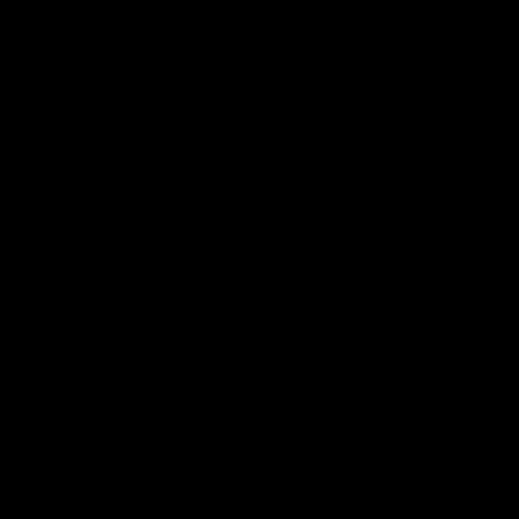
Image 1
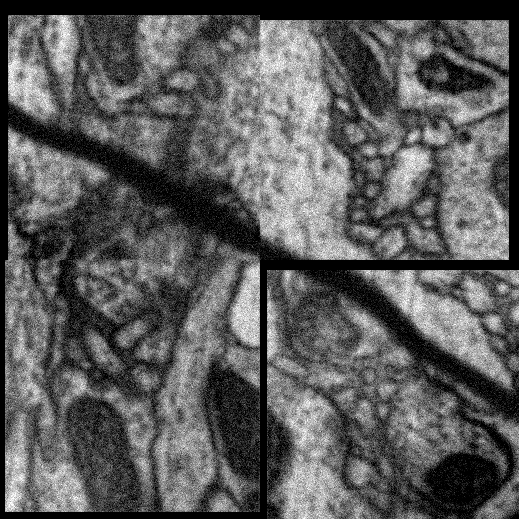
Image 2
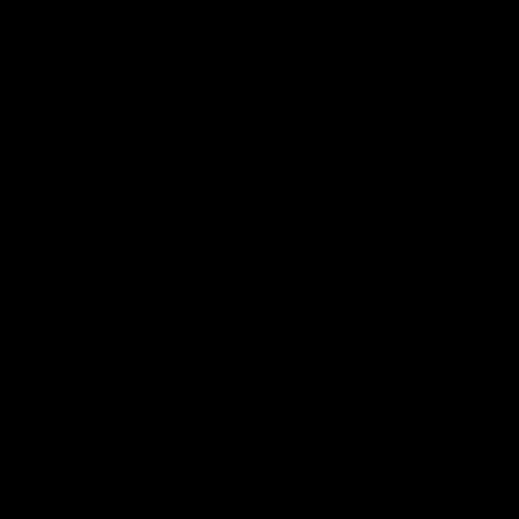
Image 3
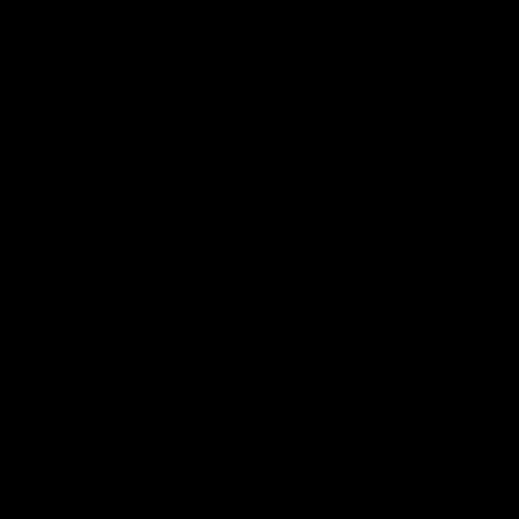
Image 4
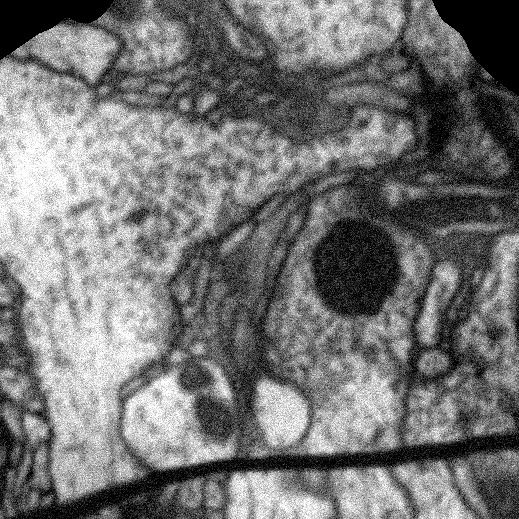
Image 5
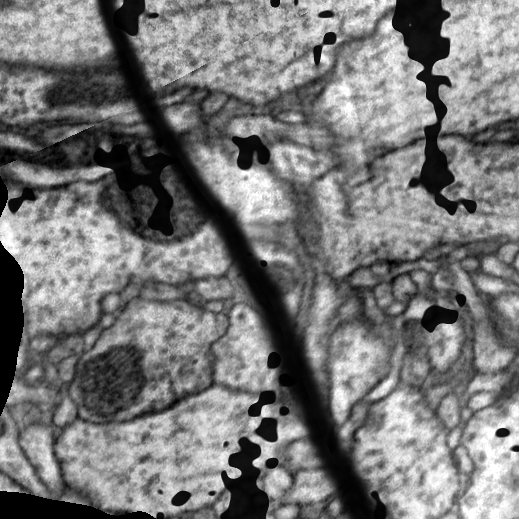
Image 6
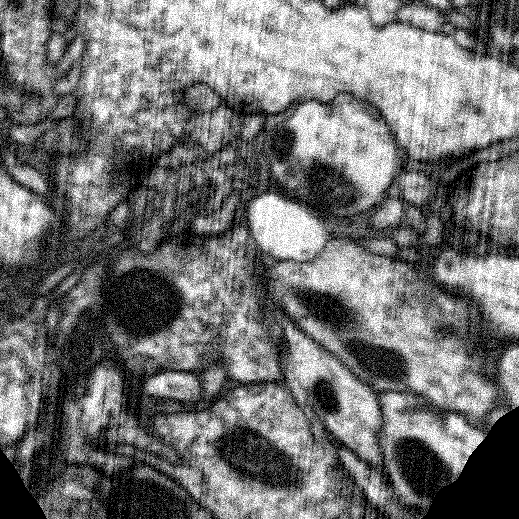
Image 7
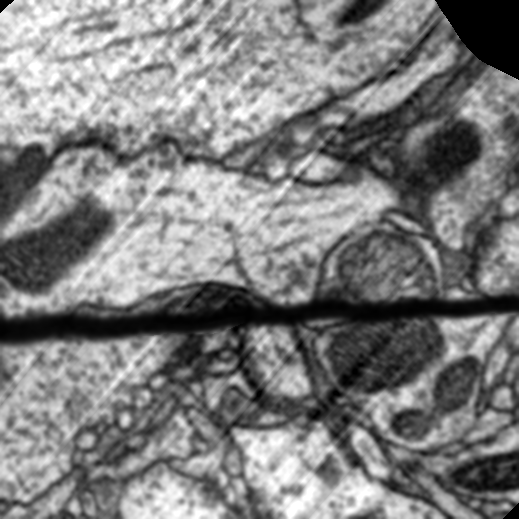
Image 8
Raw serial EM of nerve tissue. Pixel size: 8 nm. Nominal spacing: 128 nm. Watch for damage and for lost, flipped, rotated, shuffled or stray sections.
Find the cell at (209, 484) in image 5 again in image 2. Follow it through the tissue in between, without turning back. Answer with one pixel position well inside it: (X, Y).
(364, 413)

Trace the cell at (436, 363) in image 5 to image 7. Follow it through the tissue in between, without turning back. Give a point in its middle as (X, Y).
(214, 378)

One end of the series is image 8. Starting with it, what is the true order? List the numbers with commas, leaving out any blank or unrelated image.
8, 6, 2, 7, 5

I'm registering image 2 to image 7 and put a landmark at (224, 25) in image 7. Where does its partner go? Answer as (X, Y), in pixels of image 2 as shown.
(283, 188)

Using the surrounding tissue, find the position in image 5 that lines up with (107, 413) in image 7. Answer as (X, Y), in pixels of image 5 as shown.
(473, 262)

